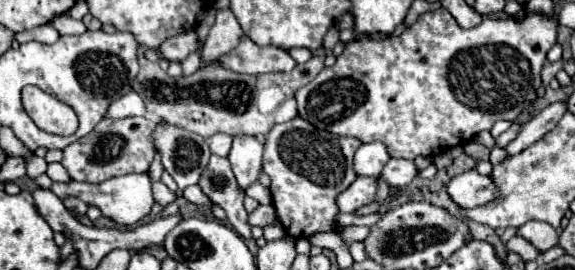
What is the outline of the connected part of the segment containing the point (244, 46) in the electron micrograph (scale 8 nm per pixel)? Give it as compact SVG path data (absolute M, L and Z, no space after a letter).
M241 37L239 45L211 61L211 65L221 65L237 73L273 73L273 71L291 71L297 63L293 57L277 47L259 47L249 37Z

